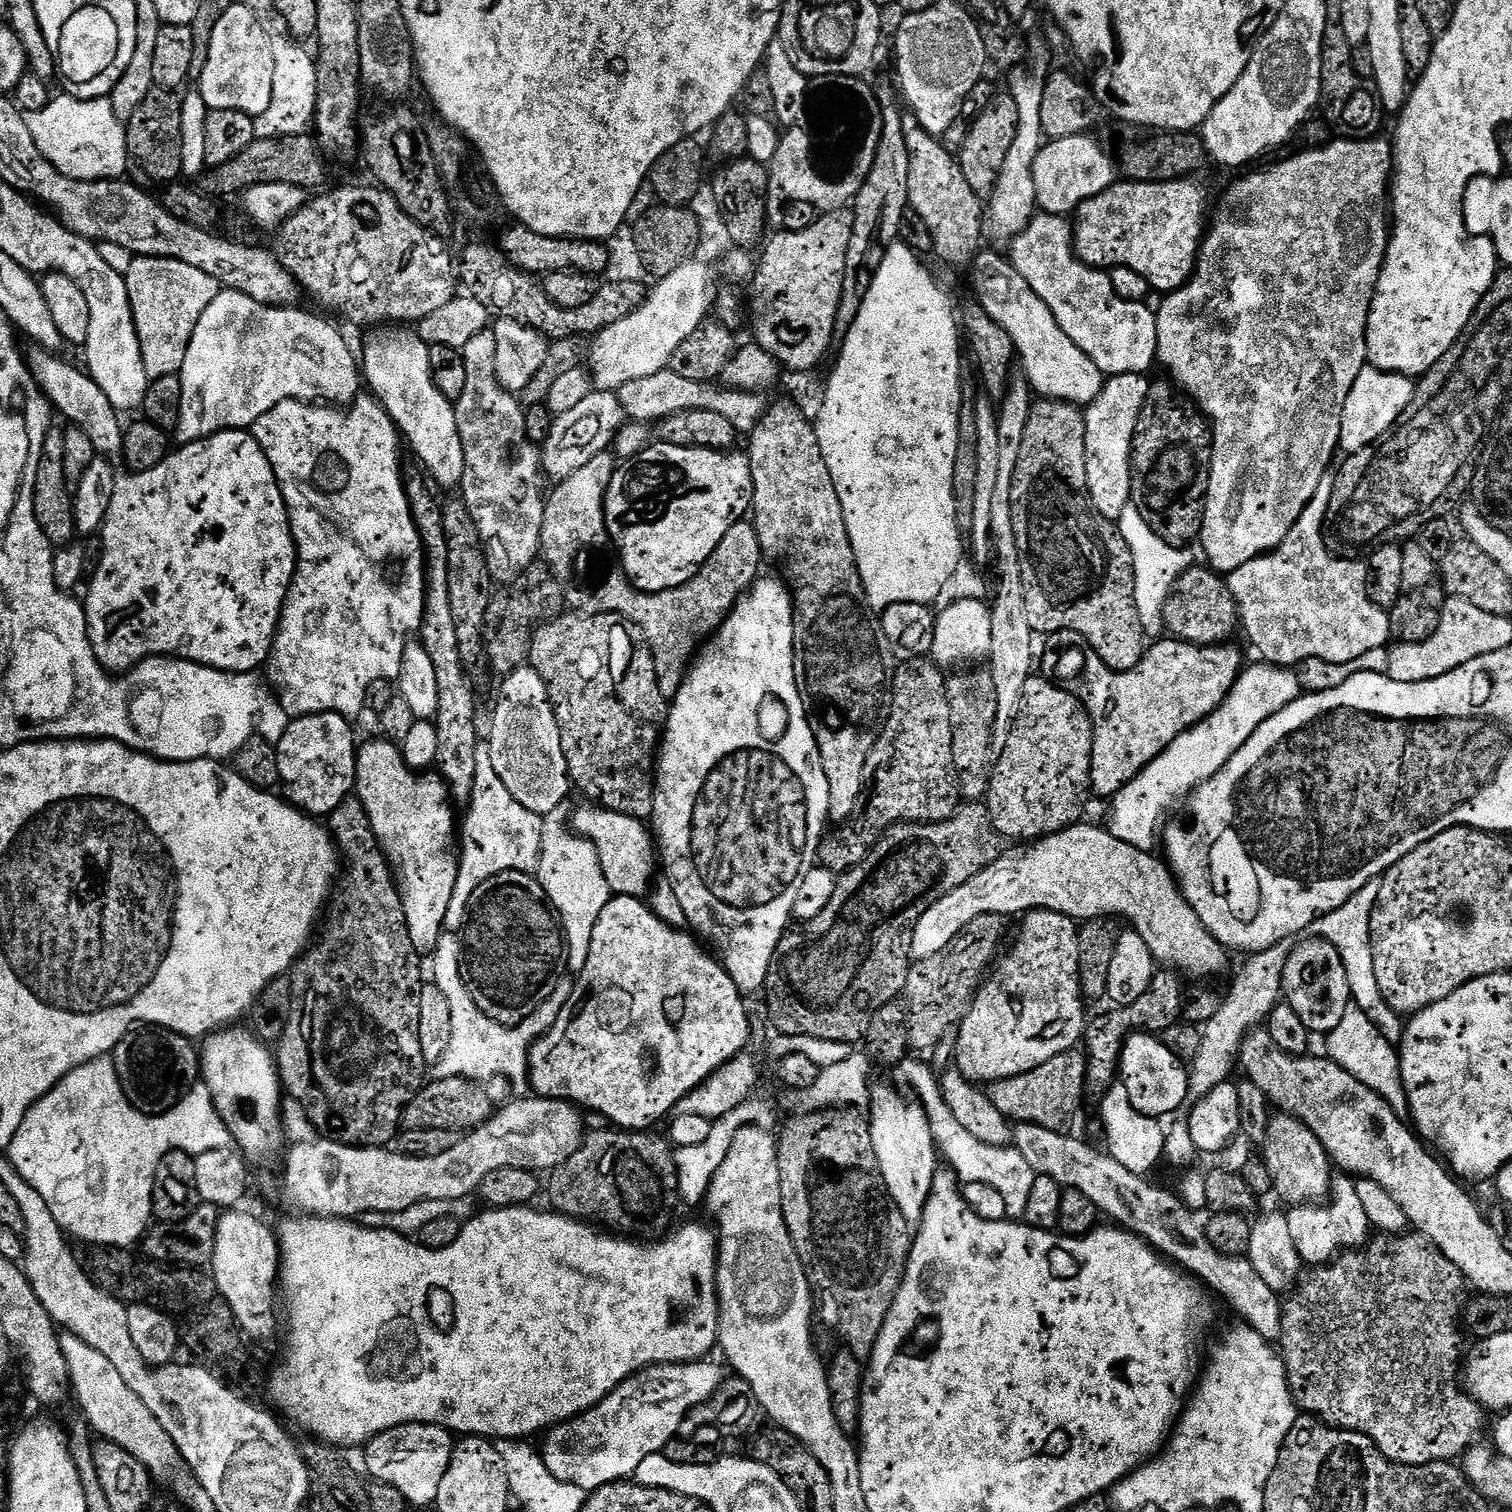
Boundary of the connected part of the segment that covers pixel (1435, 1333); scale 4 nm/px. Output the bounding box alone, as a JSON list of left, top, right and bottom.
[1278,1234,1486,1464]

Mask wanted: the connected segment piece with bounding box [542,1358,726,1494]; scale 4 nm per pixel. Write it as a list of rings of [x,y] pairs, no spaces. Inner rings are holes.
[[[705,1358],[690,1364],[654,1364],[651,1368],[644,1368],[641,1372],[635,1372],[626,1382],[619,1384],[611,1394],[606,1398],[602,1398],[602,1402],[598,1402],[590,1410],[583,1412],[581,1416],[567,1420],[565,1424],[557,1424],[555,1428],[551,1429],[551,1431],[543,1437],[543,1440],[545,1440],[544,1448],[542,1447],[545,1464],[552,1475],[562,1482],[572,1483],[574,1486],[580,1487],[587,1494],[595,1492],[597,1488],[604,1487],[608,1483],[617,1483],[623,1481],[625,1478],[635,1477],[638,1466],[642,1466],[642,1458],[663,1453],[664,1447],[668,1445],[670,1441],[677,1439],[682,1422],[687,1418],[688,1413],[699,1404],[705,1404],[705,1402],[717,1392],[721,1384],[724,1383],[726,1373],[724,1373],[718,1365],[711,1364],[710,1361],[711,1359]]]

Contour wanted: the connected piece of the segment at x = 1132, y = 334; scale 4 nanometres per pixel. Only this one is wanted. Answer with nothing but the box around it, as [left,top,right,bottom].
[1010,214,1158,376]

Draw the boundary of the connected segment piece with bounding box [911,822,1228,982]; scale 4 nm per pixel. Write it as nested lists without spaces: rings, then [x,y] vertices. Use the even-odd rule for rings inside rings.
[[[1089,822],[1072,824],[1062,832],[1041,837],[1018,854],[1007,853],[986,868],[944,895],[918,920],[912,932],[911,954],[915,961],[925,960],[940,953],[974,919],[983,914],[998,914],[1008,918],[1030,911],[1049,911],[1066,914],[1072,920],[1121,918],[1128,920],[1131,929],[1146,943],[1153,961],[1175,970],[1185,977],[1193,976],[1196,982],[1208,982],[1211,976],[1220,976],[1228,968],[1227,949],[1210,934],[1208,927],[1198,918],[1197,912],[1186,902],[1183,891],[1172,875],[1169,865],[1158,860],[1152,852],[1138,850],[1121,839],[1114,838],[1109,829]]]

